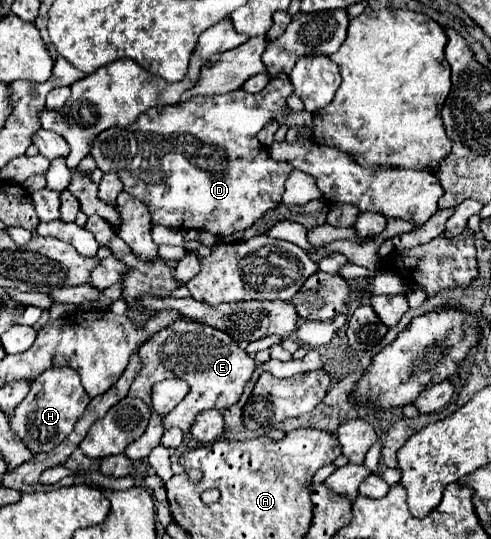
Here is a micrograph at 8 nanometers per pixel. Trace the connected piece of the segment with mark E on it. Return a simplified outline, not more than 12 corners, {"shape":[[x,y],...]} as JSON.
{"shape":[[176,320],[138,348],[128,396],[190,392],[162,416],[190,440],[200,412],[240,400],[256,368],[218,328]]}

